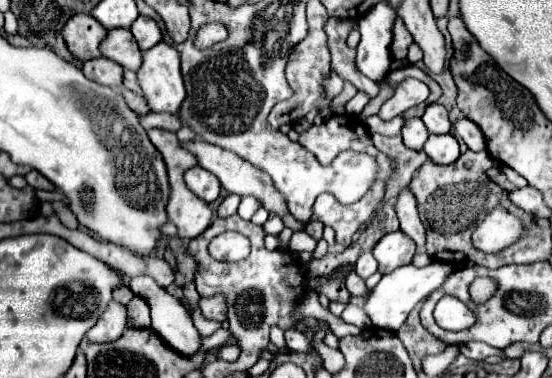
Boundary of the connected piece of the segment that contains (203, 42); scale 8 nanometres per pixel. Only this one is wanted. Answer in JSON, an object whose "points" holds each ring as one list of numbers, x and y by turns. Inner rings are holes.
{"points":[[205,24,197,32,199,34,195,36,195,48,199,48,199,50,211,48,213,44,217,44,217,42,227,38,227,28,223,24]]}

